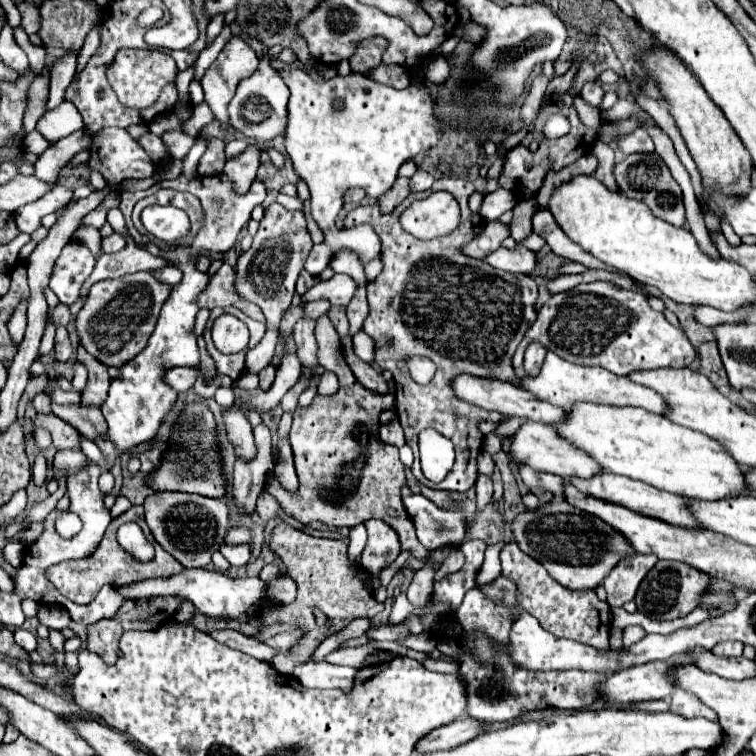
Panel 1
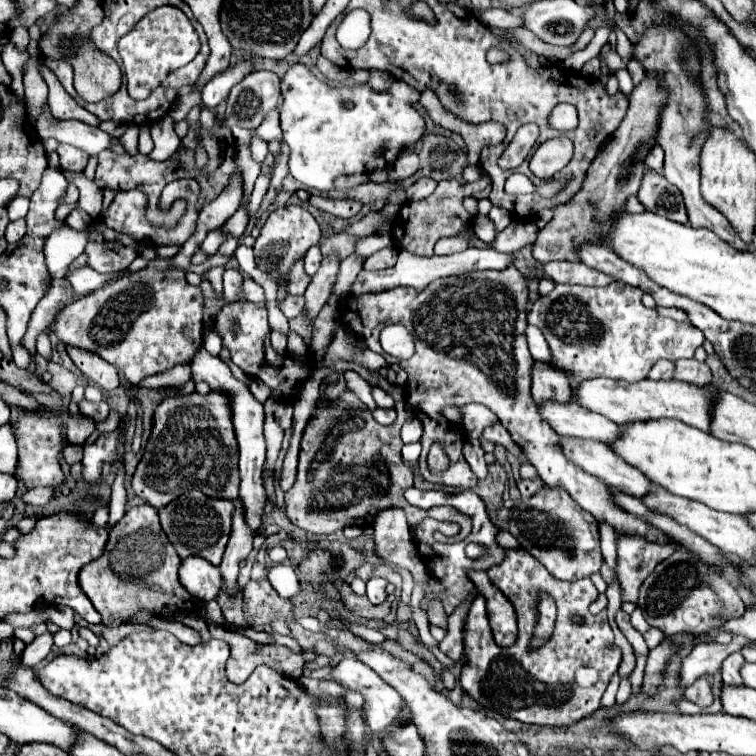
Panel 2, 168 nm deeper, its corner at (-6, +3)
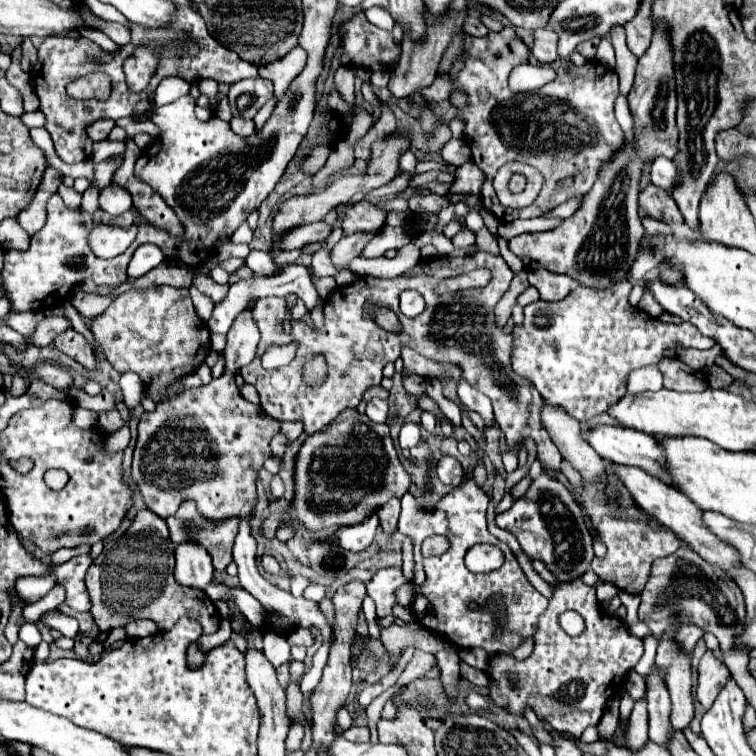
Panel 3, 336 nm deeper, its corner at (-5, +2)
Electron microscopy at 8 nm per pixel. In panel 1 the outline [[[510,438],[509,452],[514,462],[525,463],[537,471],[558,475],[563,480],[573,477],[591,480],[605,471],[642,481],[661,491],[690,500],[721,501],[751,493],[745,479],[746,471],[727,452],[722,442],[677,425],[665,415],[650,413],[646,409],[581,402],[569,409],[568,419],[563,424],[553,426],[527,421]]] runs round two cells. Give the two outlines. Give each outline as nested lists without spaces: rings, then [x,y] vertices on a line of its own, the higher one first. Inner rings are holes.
[[[581,402],[569,409],[568,419],[555,425],[558,434],[586,450],[605,472],[642,481],[661,491],[690,500],[721,501],[751,493],[745,470],[713,437],[673,423],[646,409]]]
[[[527,421],[527,423],[520,425],[510,438],[510,458],[516,463],[528,464],[537,471],[558,475],[563,480],[573,477],[578,477],[579,480],[591,480],[593,477],[601,476],[604,472],[595,458],[590,457],[586,450],[578,448],[558,434],[553,425]]]

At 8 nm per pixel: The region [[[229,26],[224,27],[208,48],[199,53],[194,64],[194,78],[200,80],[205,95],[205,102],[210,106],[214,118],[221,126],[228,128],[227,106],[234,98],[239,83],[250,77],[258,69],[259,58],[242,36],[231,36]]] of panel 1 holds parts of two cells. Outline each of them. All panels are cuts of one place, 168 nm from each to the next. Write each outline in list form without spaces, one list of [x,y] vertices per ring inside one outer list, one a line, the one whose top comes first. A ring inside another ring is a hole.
[[[223,26],[222,32],[219,33],[216,39],[214,39],[213,43],[210,44],[208,48],[203,49],[202,52],[199,53],[199,57],[194,64],[194,78],[196,80],[202,80],[202,76],[204,76],[206,69],[210,68],[210,64],[216,61],[216,58],[222,49],[224,49],[226,43],[230,41],[230,30],[231,29],[229,26]]]
[[[231,36],[230,41],[226,43],[226,46],[214,63],[210,64],[210,68],[206,69],[204,76],[200,83],[205,95],[205,102],[210,106],[210,109],[214,115],[214,118],[220,122],[221,126],[228,128],[229,120],[227,118],[227,106],[234,98],[236,89],[239,83],[246,77],[250,77],[252,73],[255,73],[258,69],[259,58],[252,47],[248,45],[248,42],[242,36]]]

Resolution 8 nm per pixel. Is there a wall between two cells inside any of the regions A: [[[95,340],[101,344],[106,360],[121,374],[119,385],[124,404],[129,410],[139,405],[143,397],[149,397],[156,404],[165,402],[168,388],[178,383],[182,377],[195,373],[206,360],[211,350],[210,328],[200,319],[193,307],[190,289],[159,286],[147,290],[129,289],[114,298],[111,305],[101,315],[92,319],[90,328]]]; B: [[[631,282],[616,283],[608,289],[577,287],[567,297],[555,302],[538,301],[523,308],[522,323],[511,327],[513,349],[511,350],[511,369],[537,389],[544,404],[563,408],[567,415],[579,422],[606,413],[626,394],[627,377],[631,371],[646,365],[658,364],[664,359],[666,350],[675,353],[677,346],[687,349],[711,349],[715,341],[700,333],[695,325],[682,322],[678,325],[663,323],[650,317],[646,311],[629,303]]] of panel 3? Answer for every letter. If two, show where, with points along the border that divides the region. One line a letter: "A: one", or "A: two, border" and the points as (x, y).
A: two, border (121, 374), (126, 371), (134, 372), (143, 385), (144, 395)
B: one

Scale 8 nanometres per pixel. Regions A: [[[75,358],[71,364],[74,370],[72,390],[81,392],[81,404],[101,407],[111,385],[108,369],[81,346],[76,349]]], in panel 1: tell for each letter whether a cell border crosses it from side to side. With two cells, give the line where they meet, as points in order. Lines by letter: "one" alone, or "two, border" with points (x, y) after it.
A: two, border (75, 360), (86, 369), (86, 381), (81, 392)

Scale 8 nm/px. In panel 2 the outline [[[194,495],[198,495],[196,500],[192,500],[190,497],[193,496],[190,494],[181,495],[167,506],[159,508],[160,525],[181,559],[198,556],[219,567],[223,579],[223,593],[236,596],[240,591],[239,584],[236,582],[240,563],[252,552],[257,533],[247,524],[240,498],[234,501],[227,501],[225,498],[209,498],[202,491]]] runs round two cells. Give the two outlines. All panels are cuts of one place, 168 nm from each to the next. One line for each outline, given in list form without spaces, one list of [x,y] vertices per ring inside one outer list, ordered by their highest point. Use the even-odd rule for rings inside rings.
[[[202,491],[194,495],[198,495],[196,500],[192,500],[190,494],[181,495],[167,506],[159,508],[160,525],[181,559],[198,556],[219,567],[230,537],[235,504],[225,498],[209,498]]]
[[[240,498],[234,500],[235,509],[232,515],[232,528],[230,537],[223,554],[219,569],[223,579],[223,593],[228,596],[236,596],[240,591],[236,580],[239,574],[240,563],[248,558],[248,554],[254,548],[253,542],[257,533],[249,527],[245,517],[244,506],[241,506]]]

